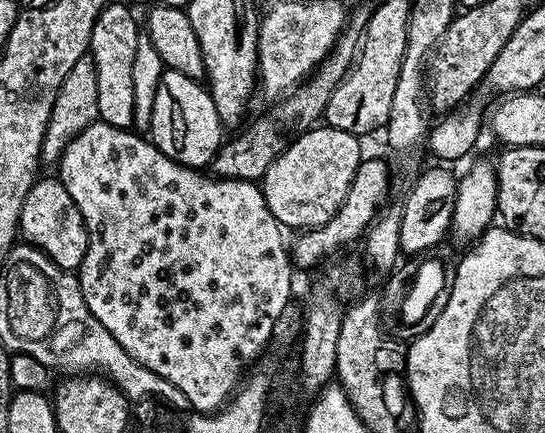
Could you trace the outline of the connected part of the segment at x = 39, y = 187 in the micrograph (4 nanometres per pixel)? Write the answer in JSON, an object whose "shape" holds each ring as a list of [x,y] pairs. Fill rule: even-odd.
{"shape":[[[38,178],[31,186],[21,211],[20,235],[33,247],[39,249],[51,262],[61,268],[80,269],[83,258],[87,254],[89,235],[83,214],[79,214],[79,206],[75,206],[75,198],[67,194],[60,179],[45,180]]]}

